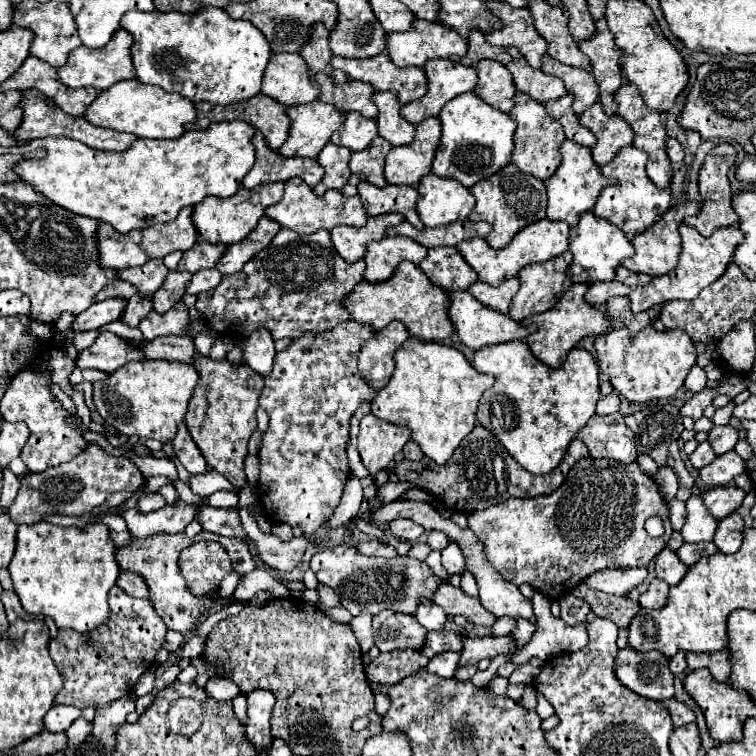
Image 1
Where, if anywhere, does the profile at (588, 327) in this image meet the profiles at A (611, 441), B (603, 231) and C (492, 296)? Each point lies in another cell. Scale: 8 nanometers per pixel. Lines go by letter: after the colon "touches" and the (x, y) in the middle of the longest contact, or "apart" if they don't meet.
A: apart
B: touches (581, 281)
C: apart

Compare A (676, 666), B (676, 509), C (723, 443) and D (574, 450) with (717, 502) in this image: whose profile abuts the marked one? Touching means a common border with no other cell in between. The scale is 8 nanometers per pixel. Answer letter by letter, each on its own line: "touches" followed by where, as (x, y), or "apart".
A: apart
B: apart
C: apart
D: apart

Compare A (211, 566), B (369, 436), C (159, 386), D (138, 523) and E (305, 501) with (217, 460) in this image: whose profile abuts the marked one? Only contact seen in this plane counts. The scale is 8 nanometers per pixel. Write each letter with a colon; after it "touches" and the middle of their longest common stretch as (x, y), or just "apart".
A: apart
B: apart
C: touches (193, 390)
D: apart
E: touches (261, 391)

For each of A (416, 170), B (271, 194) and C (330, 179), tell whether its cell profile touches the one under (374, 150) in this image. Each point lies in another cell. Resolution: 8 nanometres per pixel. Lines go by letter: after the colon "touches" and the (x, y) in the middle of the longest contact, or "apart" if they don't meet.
A: touches (383, 165)
B: apart
C: touches (348, 163)

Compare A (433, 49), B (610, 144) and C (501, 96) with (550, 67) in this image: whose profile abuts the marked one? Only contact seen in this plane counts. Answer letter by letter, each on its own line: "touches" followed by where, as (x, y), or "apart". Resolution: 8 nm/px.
A: apart
B: touches (588, 107)
C: apart

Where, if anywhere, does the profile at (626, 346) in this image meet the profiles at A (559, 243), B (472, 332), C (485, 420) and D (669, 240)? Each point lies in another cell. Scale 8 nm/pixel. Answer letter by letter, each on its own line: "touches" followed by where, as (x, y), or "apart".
A: apart
B: apart
C: touches (598, 365)
D: apart

